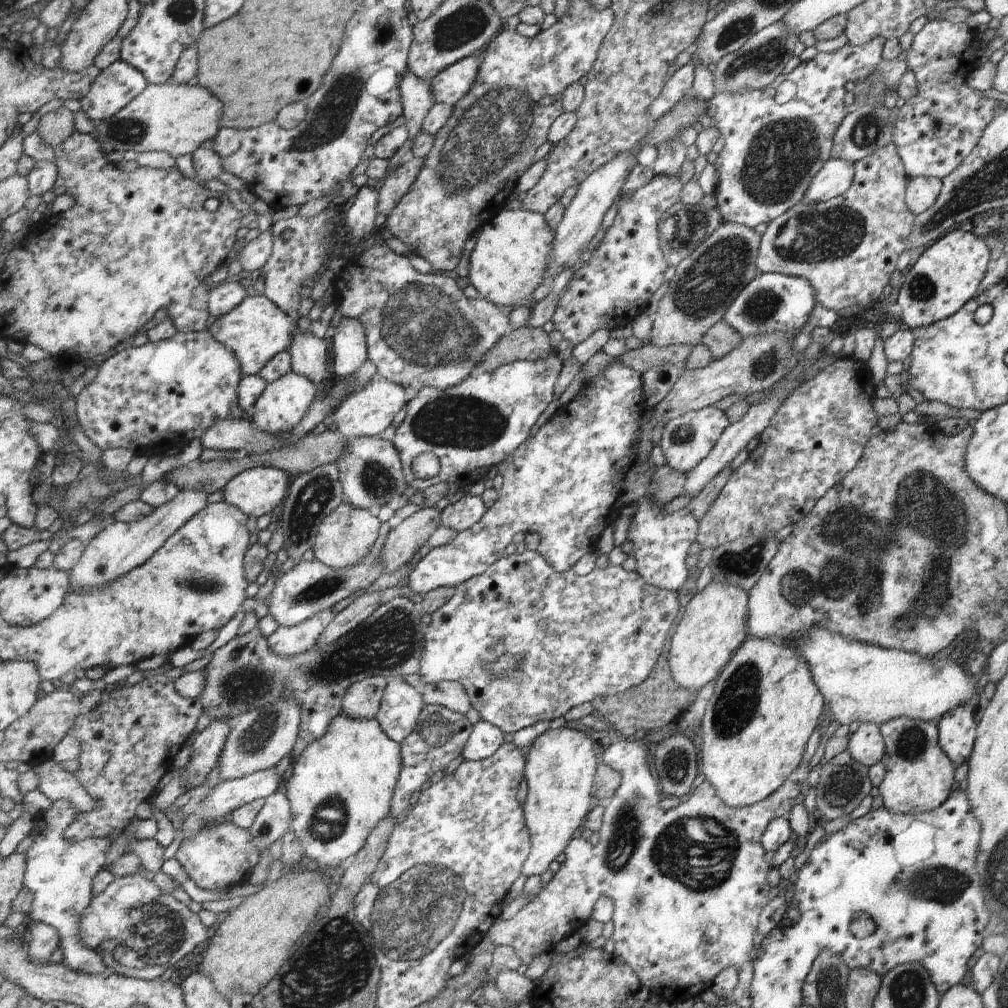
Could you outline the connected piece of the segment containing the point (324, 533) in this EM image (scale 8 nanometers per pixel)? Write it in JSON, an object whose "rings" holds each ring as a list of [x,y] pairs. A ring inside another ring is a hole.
{"rings":[[[347,500],[343,501],[320,526],[313,548],[315,558],[338,569],[357,565],[371,552],[375,540],[379,538],[381,522],[372,510],[353,506]]]}

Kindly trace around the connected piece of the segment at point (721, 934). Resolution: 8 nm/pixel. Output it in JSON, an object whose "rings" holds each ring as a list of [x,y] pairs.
{"rings":[[[828,715],[824,718],[825,720],[822,720],[821,725],[818,728],[815,728],[815,730],[809,735],[799,764],[782,782],[782,785],[777,787],[767,798],[753,803],[752,805],[739,808],[731,808],[731,806],[727,806],[724,802],[721,802],[712,783],[702,778],[692,792],[689,800],[681,803],[683,806],[665,810],[661,809],[657,805],[657,802],[661,802],[660,782],[655,779],[653,774],[651,774],[651,770],[649,770],[649,766],[647,765],[647,762],[649,762],[649,753],[653,751],[653,745],[640,736],[634,740],[632,738],[623,737],[621,741],[616,742],[611,746],[604,745],[602,752],[603,761],[607,763],[611,769],[622,774],[622,783],[617,789],[616,795],[610,799],[608,806],[606,806],[604,823],[599,832],[601,839],[595,846],[593,846],[593,844],[587,839],[580,838],[578,835],[573,838],[573,840],[569,841],[568,848],[565,849],[564,852],[566,858],[560,864],[558,870],[553,874],[551,882],[547,884],[547,886],[545,886],[544,889],[541,890],[541,892],[511,920],[504,921],[501,918],[497,920],[497,922],[495,922],[495,924],[488,930],[488,938],[490,938],[493,944],[497,946],[501,946],[502,944],[505,944],[505,946],[511,946],[520,958],[521,964],[529,966],[537,956],[553,952],[555,946],[557,946],[563,938],[569,936],[571,933],[570,926],[573,923],[578,924],[580,921],[579,906],[591,906],[591,904],[595,904],[601,897],[609,897],[614,902],[614,917],[612,918],[614,931],[611,936],[611,939],[614,942],[613,953],[618,957],[621,957],[625,962],[628,962],[629,966],[632,966],[635,974],[641,978],[641,984],[647,986],[652,993],[655,993],[661,998],[673,1003],[696,998],[700,992],[710,988],[717,974],[723,969],[729,967],[733,967],[737,971],[749,968],[749,970],[747,970],[749,976],[746,978],[747,984],[749,984],[749,980],[751,980],[751,950],[753,950],[753,942],[751,942],[751,938],[753,938],[753,934],[755,934],[757,916],[759,916],[759,912],[761,912],[763,906],[767,904],[767,891],[770,889],[765,880],[765,876],[767,876],[767,872],[769,872],[771,866],[769,866],[767,861],[763,858],[764,850],[760,843],[760,836],[763,834],[769,821],[772,821],[777,817],[787,817],[789,809],[793,806],[793,800],[797,798],[801,786],[805,784],[809,772],[807,770],[807,764],[809,764],[809,759],[813,756],[815,750],[817,750],[819,738],[823,733],[824,726],[822,723],[829,723],[831,720]]]}

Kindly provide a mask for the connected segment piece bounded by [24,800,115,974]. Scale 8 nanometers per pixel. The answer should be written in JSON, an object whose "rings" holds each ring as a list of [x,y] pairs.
{"rings":[[[69,800],[52,802],[53,808],[43,810],[34,817],[35,828],[31,834],[33,846],[26,855],[28,869],[24,886],[34,894],[29,916],[35,924],[45,923],[54,926],[60,934],[60,948],[65,964],[73,970],[87,974],[97,974],[107,969],[102,956],[84,945],[80,924],[84,910],[93,900],[93,878],[106,866],[108,852],[114,845],[115,836],[93,837],[78,843],[68,843],[64,832],[81,814]]]}

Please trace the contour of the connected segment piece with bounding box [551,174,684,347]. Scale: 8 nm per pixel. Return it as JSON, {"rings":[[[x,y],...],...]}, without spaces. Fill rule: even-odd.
{"rings":[[[655,174],[647,184],[619,196],[613,224],[606,233],[601,234],[592,247],[588,262],[575,272],[551,320],[553,328],[558,330],[574,347],[597,332],[607,333],[621,324],[632,324],[639,315],[647,312],[649,298],[653,298],[653,294],[661,288],[663,274],[670,266],[660,246],[660,222],[665,213],[681,201],[683,187],[684,183],[679,177]]]}

